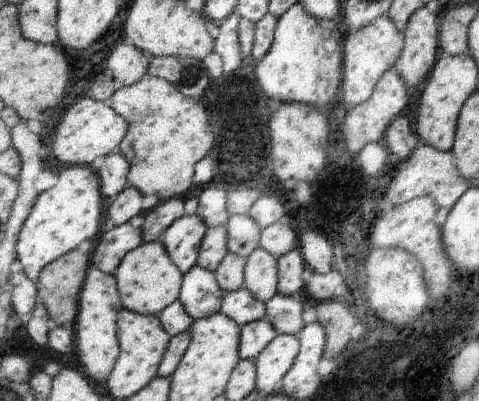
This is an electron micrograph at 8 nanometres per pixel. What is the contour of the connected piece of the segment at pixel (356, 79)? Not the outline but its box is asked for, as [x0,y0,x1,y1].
[342,16,406,109]

